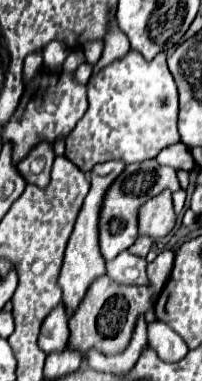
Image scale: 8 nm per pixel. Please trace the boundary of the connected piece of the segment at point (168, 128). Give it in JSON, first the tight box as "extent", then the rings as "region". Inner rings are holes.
{"extent":[65,50,181,172],"region":[[[131,50],[125,58],[97,72],[87,88],[89,108],[67,136],[65,148],[65,156],[83,172],[89,172],[97,162],[105,160],[123,160],[125,164],[143,162],[181,140],[177,134],[177,84],[169,72],[165,54],[145,60]]]}

